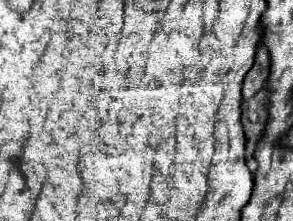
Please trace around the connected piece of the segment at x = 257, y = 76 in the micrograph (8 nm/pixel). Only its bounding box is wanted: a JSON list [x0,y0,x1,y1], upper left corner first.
[242,43,270,99]

